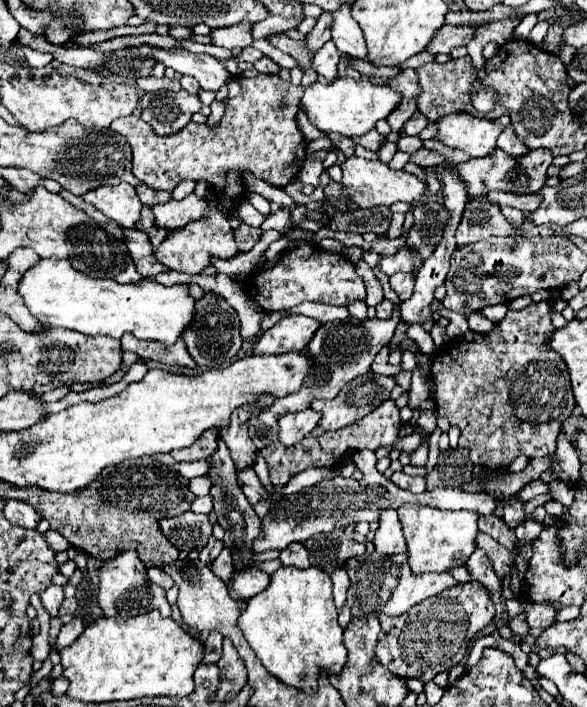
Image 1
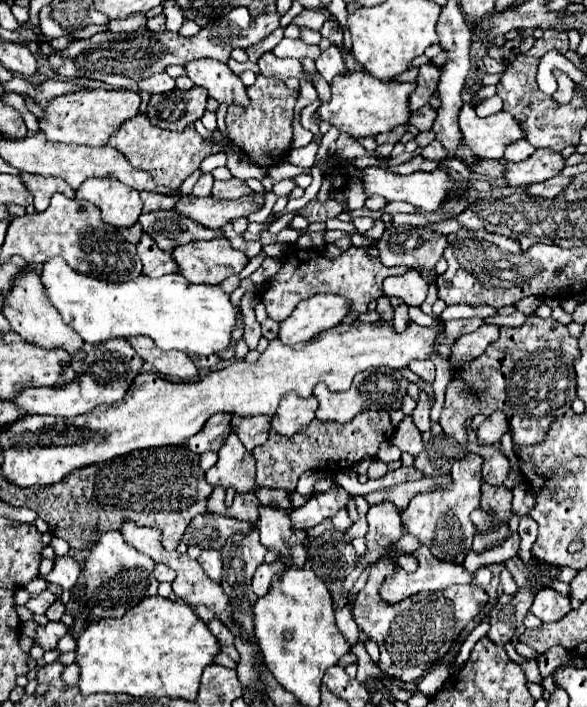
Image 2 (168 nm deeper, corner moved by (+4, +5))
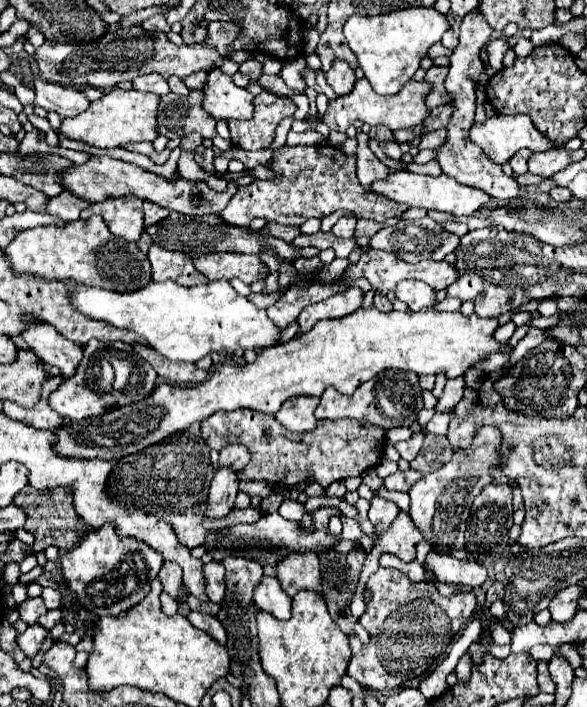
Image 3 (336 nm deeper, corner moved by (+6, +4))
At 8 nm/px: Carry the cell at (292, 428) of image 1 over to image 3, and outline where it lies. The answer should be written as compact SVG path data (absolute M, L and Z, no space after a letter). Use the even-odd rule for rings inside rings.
M292 397L282 403L280 411L274 415L280 425L284 425L290 431L310 431L316 427L314 409L318 405L318 397Z

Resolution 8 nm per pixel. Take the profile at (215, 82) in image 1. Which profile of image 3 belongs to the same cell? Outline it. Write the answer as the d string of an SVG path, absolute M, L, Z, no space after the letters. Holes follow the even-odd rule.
M218 67L208 73L208 81L202 89L204 93L204 109L214 119L248 119L252 117L254 105L246 89L236 87L232 77L220 71Z

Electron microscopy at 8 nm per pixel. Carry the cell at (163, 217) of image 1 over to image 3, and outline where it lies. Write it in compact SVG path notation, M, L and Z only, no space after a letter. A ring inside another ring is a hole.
M282 145L274 151L272 165L278 179L238 187L228 207L220 211L222 221L236 227L248 227L254 217L264 217L266 221L276 221L280 225L300 227L310 217L322 219L338 209L346 209L356 213L356 217L384 223L408 209L406 205L394 203L372 191L364 191L356 177L356 157L348 157L330 145Z

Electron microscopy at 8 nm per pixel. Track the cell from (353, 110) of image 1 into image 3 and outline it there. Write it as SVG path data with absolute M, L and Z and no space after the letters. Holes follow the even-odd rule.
M358 79L354 89L348 95L340 95L336 99L330 101L326 115L322 117L322 121L332 129L332 131L346 131L356 119L376 127L376 125L384 125L388 129L410 129L414 125L420 125L424 121L424 117L428 115L428 107L424 105L424 97L428 95L430 85L426 81L408 81L400 93L396 95L378 95L370 81Z

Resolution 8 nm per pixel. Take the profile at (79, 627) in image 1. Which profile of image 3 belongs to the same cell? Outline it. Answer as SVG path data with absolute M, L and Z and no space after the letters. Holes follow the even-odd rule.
M36 623L18 635L18 645L26 653L26 657L34 657L36 653L40 653L46 637L48 637L48 629L44 629Z

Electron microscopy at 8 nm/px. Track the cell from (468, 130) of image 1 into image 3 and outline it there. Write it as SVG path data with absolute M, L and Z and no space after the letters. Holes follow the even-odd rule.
M494 115L484 123L472 123L470 141L478 145L498 165L512 159L512 155L528 147L532 151L546 151L554 145L534 129L528 115Z

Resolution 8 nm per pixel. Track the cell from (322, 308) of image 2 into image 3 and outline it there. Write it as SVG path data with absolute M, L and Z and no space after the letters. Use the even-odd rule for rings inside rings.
M348 287L344 293L332 295L326 301L312 303L306 309L302 309L302 313L296 319L298 331L306 333L308 329L312 329L314 323L318 323L322 319L338 319L338 317L350 315L360 305L362 305L362 291L358 287Z

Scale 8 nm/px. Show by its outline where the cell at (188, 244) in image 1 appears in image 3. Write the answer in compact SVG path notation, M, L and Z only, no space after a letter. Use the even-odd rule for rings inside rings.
M208 253L194 259L194 267L208 279L242 279L244 283L252 283L254 279L268 275L268 267L256 255L248 253Z

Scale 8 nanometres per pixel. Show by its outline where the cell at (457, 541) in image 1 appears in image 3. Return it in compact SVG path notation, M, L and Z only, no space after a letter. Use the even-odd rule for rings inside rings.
M488 427L480 429L480 433L474 437L472 447L456 451L446 465L442 465L438 471L430 475L424 475L418 483L412 485L410 517L434 551L448 553L448 551L458 551L466 547L464 531L468 521L468 509L474 497L480 493L480 489L490 483L490 477L488 477L490 467L494 465L500 467L498 455L496 455L498 447L500 447L500 433Z

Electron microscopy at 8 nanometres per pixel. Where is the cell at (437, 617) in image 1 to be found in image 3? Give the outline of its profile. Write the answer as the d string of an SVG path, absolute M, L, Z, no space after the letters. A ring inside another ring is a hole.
M378 567L378 571L370 575L366 591L370 593L370 601L358 623L370 633L370 643L350 659L348 675L376 691L390 691L426 673L446 651L442 647L450 645L462 625L470 621L478 605L472 591L444 597L432 583L414 583L398 569L388 567Z

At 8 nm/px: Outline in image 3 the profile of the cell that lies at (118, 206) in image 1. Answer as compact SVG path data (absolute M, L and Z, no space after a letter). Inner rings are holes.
M124 195L124 197L108 197L100 203L92 203L80 213L80 219L88 219L90 215L100 215L108 229L116 237L124 237L126 241L138 241L144 231L144 213L142 199Z

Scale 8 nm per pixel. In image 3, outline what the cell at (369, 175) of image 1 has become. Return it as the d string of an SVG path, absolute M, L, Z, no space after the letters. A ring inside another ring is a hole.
M392 171L392 177L384 179L384 181L374 181L372 183L372 191L378 195L384 195L392 201L404 203L408 207L424 207L424 209L436 209L442 213L450 213L454 217L466 217L472 215L474 211L478 211L480 207L484 207L490 197L474 187L462 185L456 179L448 177L448 175L438 175L438 177L430 177L430 175L418 175L418 173L410 173L410 171Z

